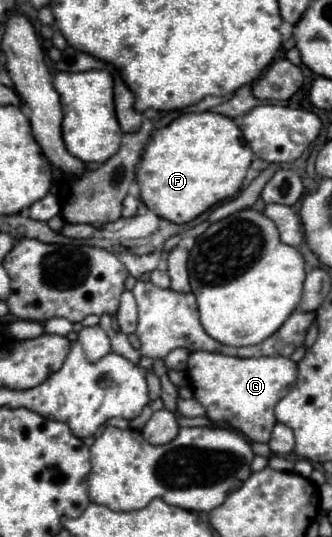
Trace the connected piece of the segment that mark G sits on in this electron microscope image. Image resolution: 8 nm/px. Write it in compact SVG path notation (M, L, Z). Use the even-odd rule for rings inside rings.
M192 352L188 358L188 376L194 398L204 406L206 416L220 426L244 434L252 442L268 442L274 426L274 406L296 384L298 366L284 356L234 358L214 352Z

